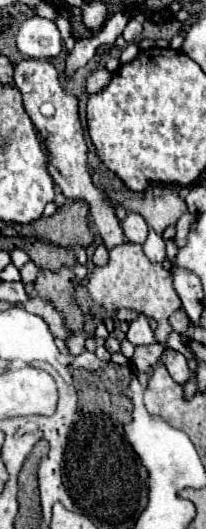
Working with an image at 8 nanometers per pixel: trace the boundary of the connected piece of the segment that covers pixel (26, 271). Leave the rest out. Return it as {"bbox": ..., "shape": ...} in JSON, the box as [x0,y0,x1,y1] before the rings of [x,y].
{"bbox":[20,262,40,286],"shape":[[[28,262],[26,266],[22,266],[20,268],[20,276],[22,276],[22,284],[26,286],[26,284],[30,284],[30,282],[34,282],[36,280],[36,276],[38,276],[38,272],[40,272],[40,268],[34,264],[34,262]]]}

